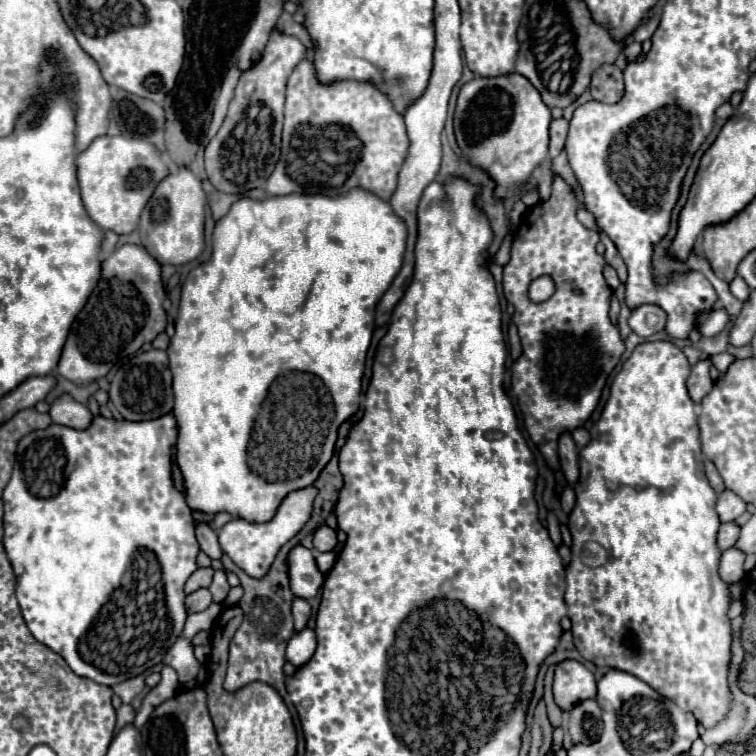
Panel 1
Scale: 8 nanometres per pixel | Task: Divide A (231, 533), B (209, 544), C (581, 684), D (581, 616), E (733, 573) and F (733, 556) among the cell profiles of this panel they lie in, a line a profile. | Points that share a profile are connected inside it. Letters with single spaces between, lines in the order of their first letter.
A
B
C
D
E F

